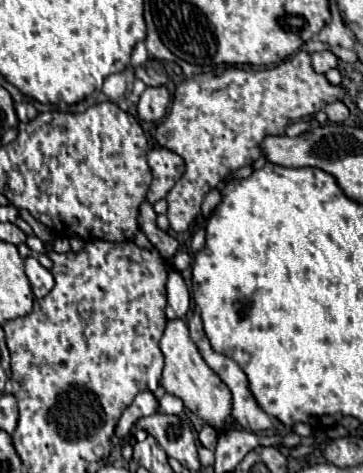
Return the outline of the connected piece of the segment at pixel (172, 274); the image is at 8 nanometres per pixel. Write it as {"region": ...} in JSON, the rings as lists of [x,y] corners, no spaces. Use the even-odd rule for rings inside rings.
{"region":[[[169,271],[169,281],[167,281],[167,317],[169,319],[179,319],[185,317],[189,311],[189,291],[183,281],[183,277],[177,271]]]}

